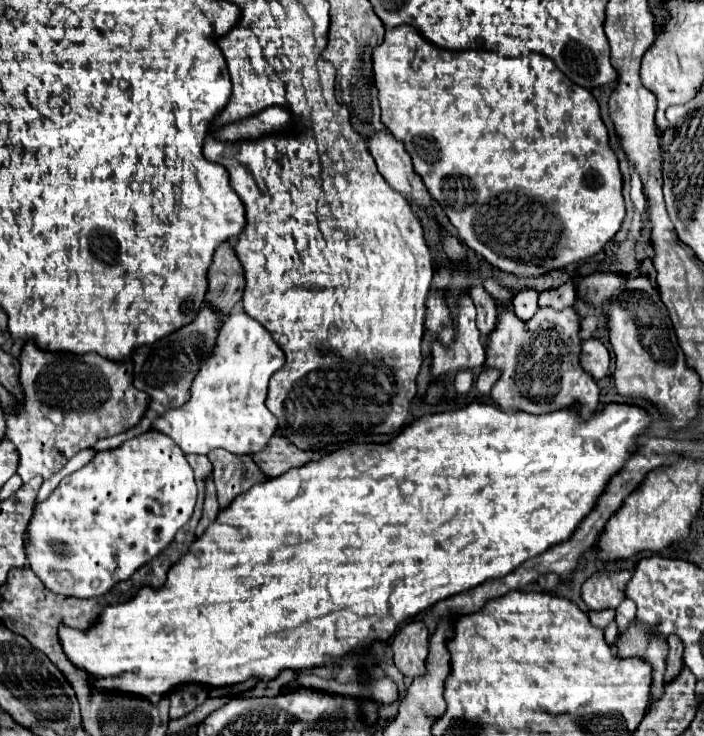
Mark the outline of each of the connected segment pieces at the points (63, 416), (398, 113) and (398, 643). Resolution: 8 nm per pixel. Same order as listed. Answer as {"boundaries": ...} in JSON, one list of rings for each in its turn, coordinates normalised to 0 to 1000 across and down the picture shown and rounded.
{"boundaries":[[[[37,462],[28,478],[28,519],[37,533],[34,552],[26,552],[26,565],[11,565],[11,595],[23,603],[28,614],[26,647],[40,655],[48,647],[71,649],[114,611],[131,609],[139,598],[165,592],[188,579],[205,565],[210,554],[210,535],[196,533],[188,524],[188,492],[159,492],[139,481],[99,481],[99,478],[65,478],[57,476],[45,462]]],[[[565,35],[551,41],[545,57],[531,68],[528,76],[537,136],[543,147],[543,168],[560,182],[560,188],[577,196],[580,209],[585,209],[582,215],[591,236],[599,242],[614,269],[625,277],[639,304],[651,313],[651,323],[679,348],[685,348],[696,361],[730,372],[736,378],[761,378],[784,367],[801,367],[807,359],[830,356],[847,348],[861,334],[861,329],[866,329],[872,318],[881,313],[884,299],[889,293],[884,266],[884,236],[878,228],[878,215],[866,201],[866,188],[852,158],[852,144],[841,125],[810,111],[793,92],[787,92],[787,84],[781,79],[773,79],[770,73],[733,73],[717,77],[703,71],[679,68],[625,68],[614,63],[608,54],[602,54],[597,46],[591,46],[585,35]]],[[[599,842],[574,848],[554,872],[560,886],[563,908],[582,921],[605,916],[605,891],[608,891],[608,853]]]]}

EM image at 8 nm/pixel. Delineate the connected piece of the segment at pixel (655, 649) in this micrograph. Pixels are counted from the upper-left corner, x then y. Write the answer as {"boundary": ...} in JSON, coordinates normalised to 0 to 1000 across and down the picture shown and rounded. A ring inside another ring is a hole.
{"boundary":[[[901,840],[895,851],[878,861],[872,875],[884,894],[912,891],[929,905],[926,951],[932,951],[938,946],[938,938],[943,938],[943,905],[946,905],[946,889],[949,889],[946,867],[932,861],[926,851]]]}

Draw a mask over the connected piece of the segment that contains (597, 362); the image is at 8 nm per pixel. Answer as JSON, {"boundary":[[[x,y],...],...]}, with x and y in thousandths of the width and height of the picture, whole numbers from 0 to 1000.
{"boundary":[[[847,459],[830,462],[827,465],[827,478],[824,478],[824,497],[832,508],[838,508],[844,516],[852,516],[864,508],[866,497],[866,481],[858,473],[858,467]]]}

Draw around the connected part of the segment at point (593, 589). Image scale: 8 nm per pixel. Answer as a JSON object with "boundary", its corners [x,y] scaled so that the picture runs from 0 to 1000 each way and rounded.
{"boundary":[[[892,774],[866,777],[881,783],[858,783],[858,780],[841,780],[827,793],[827,815],[835,821],[838,829],[858,829],[858,826],[875,826],[889,810],[886,796],[895,788]]]}

